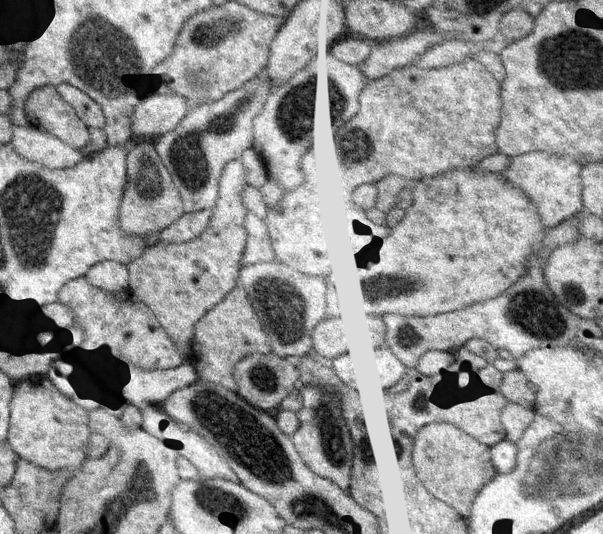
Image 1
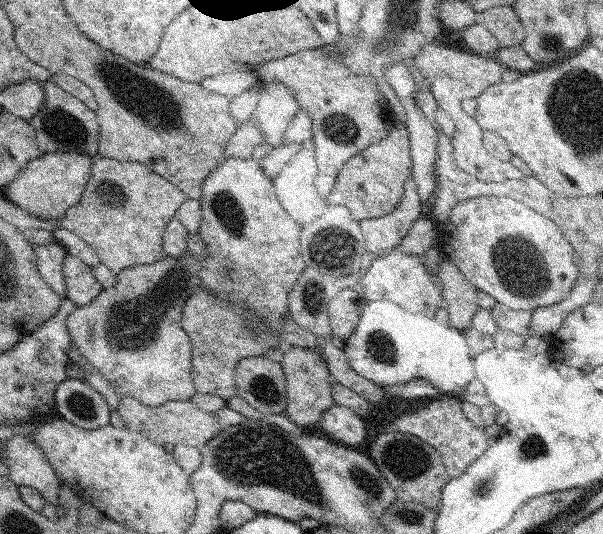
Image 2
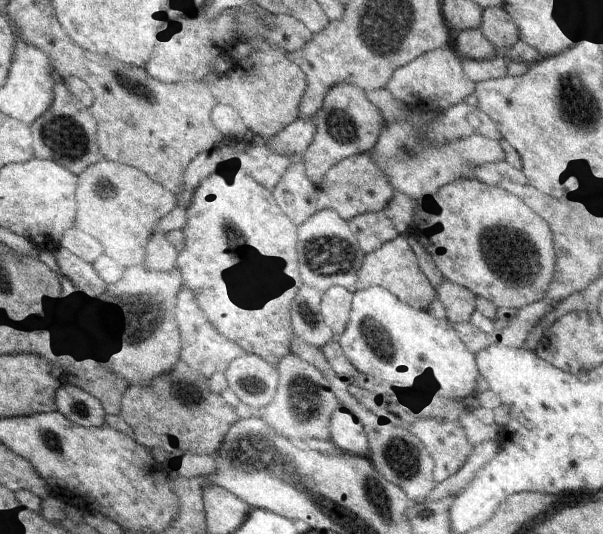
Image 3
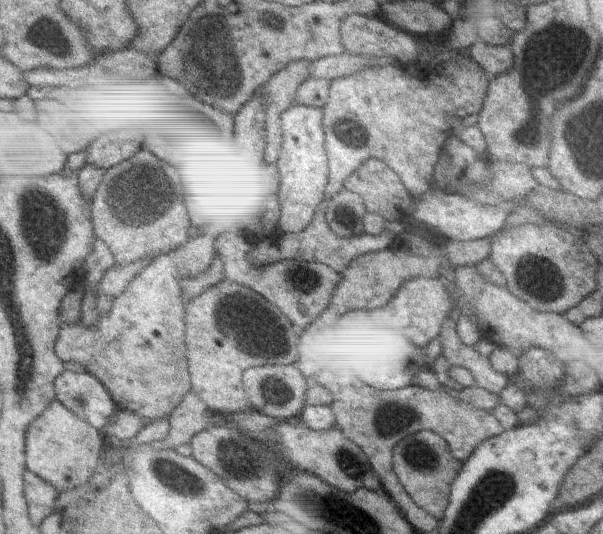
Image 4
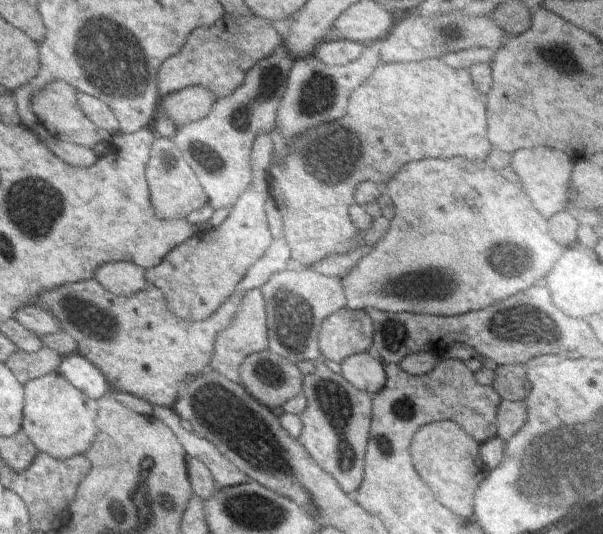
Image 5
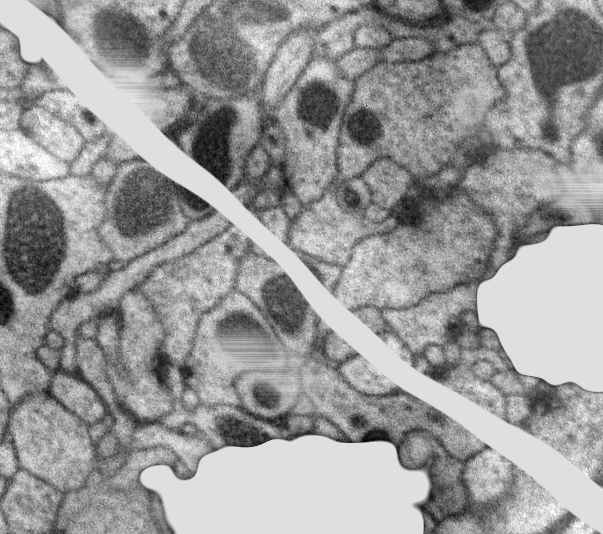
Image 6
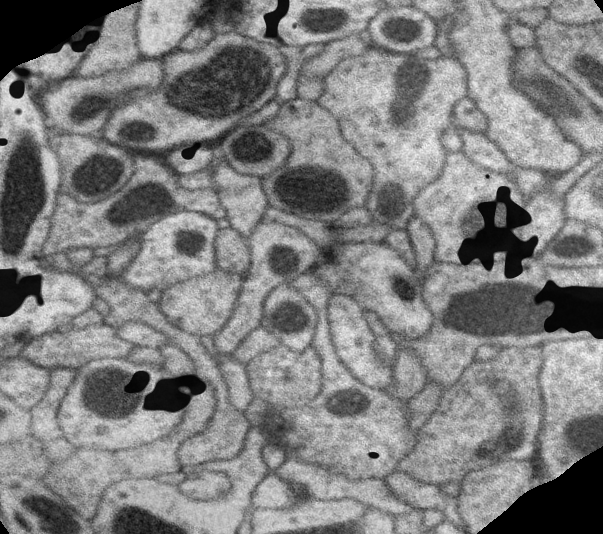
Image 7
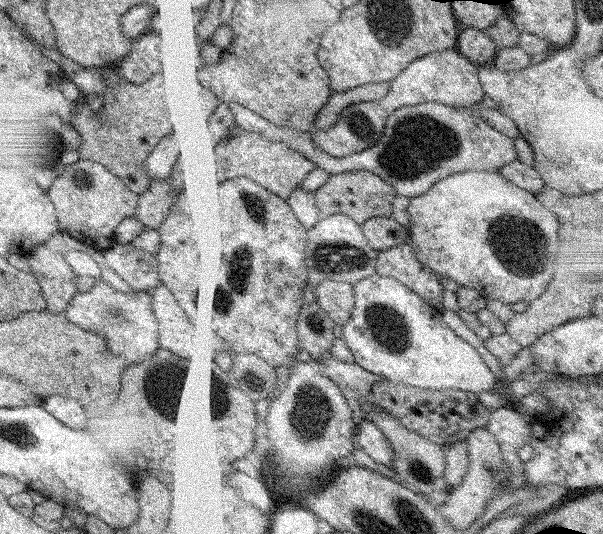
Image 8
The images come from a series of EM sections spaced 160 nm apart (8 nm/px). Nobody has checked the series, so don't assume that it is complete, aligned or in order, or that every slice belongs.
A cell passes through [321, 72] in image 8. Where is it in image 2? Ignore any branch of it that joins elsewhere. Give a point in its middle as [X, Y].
[277, 105]

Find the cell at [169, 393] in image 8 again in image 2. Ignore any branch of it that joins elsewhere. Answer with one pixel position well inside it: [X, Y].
[178, 423]

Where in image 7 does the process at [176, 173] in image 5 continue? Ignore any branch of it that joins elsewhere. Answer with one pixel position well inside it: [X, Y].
[474, 214]

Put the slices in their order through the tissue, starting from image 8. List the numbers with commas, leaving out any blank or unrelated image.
8, 3, 2, 7, 4, 6, 1, 5

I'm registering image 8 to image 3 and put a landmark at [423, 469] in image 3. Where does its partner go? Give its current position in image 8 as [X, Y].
[441, 468]

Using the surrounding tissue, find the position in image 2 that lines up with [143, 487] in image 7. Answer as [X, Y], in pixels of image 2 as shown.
[558, 179]

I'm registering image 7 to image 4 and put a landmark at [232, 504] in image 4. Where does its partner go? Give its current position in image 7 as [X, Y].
[221, 33]

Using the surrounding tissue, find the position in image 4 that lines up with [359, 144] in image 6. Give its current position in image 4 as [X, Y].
[352, 153]

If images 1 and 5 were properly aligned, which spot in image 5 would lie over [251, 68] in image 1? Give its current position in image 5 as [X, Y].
[257, 67]

